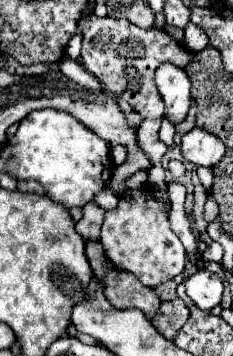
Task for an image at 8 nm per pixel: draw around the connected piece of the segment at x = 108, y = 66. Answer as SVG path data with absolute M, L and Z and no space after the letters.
M109 16L81 18L79 28L83 34L83 66L101 82L101 86L113 96L119 96L135 106L143 118L161 118L163 102L153 80L155 70L159 68L159 64L166 62L185 69L193 59L193 52L189 52L183 44L171 38L165 30L143 30L127 20L115 20Z

